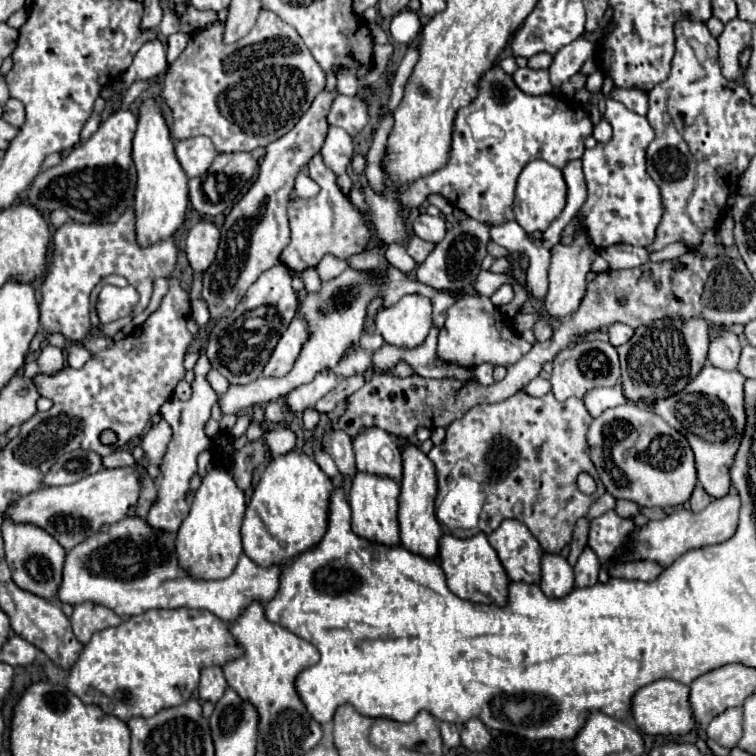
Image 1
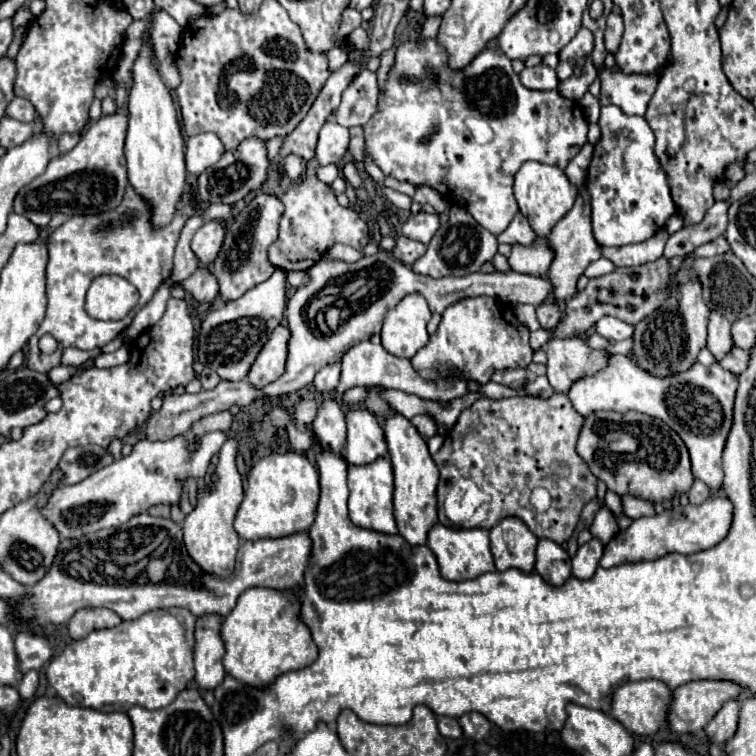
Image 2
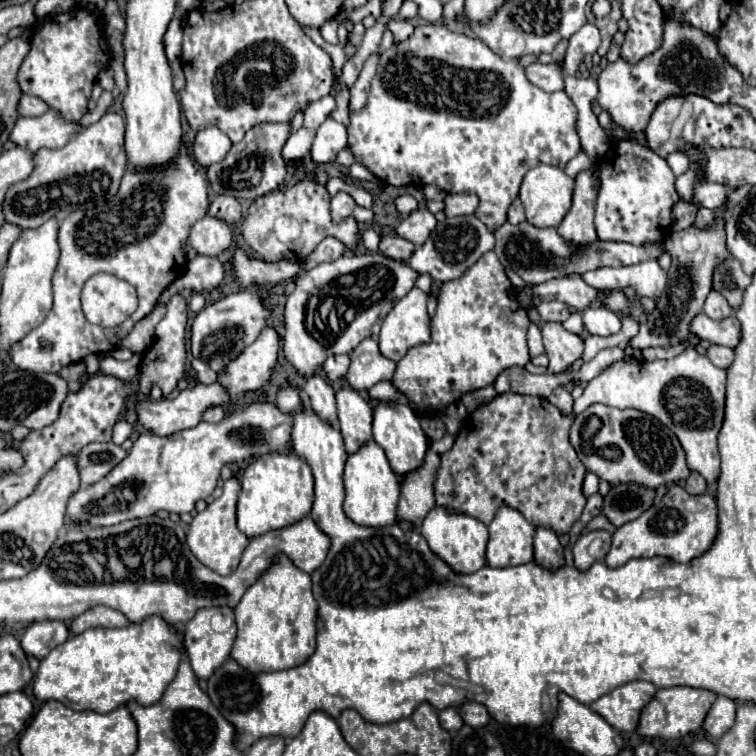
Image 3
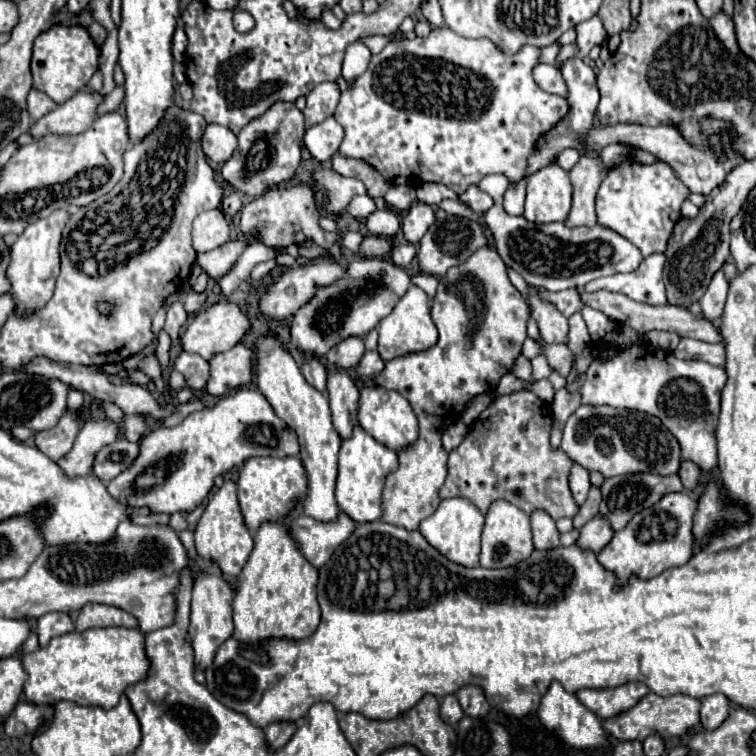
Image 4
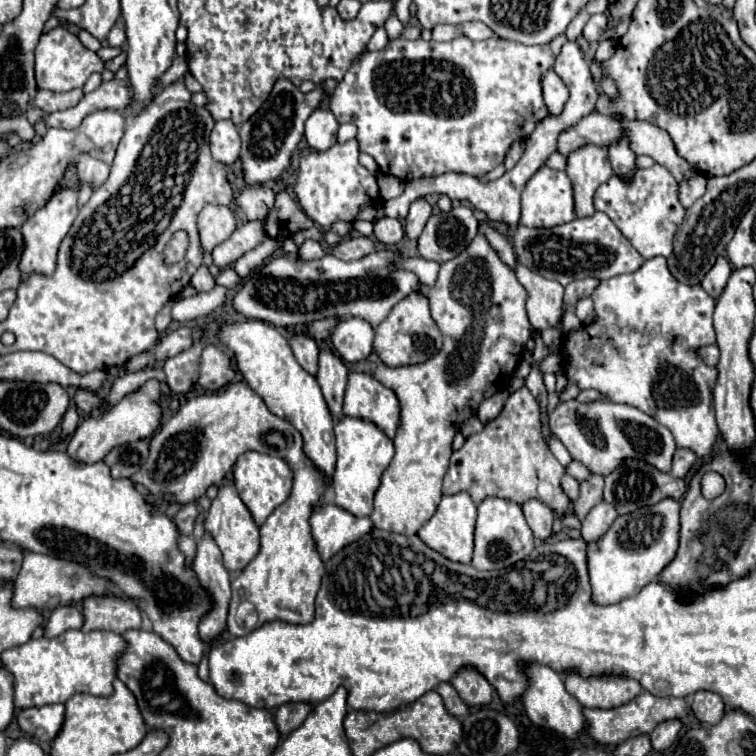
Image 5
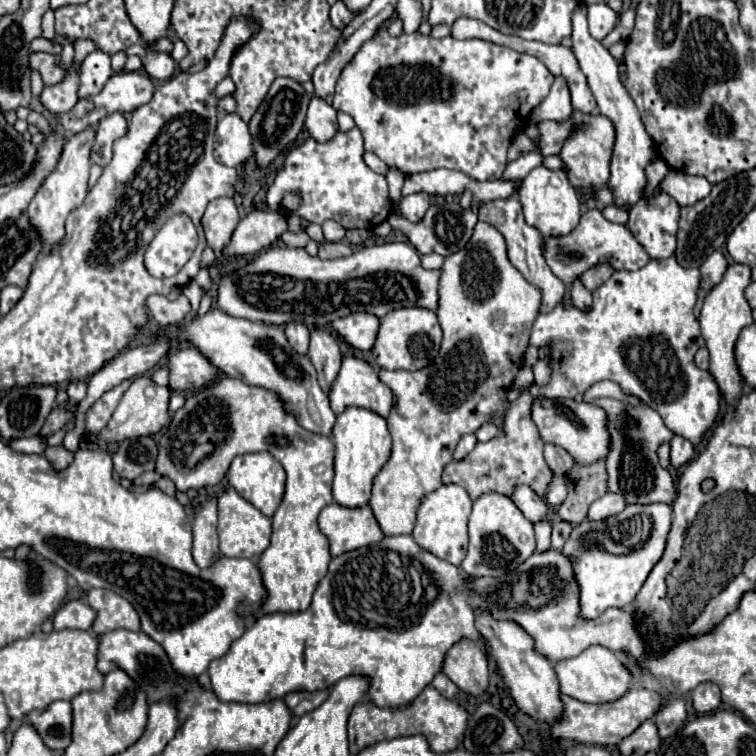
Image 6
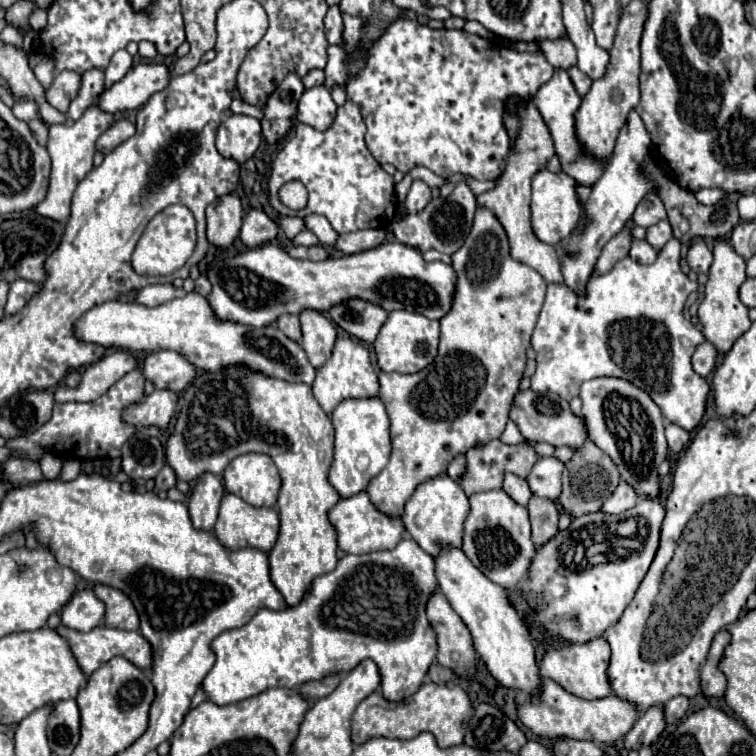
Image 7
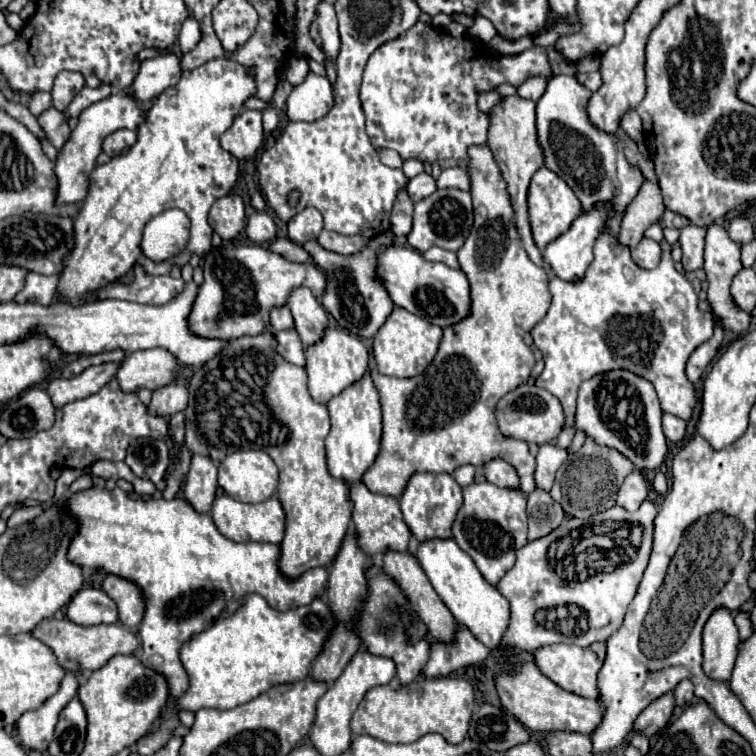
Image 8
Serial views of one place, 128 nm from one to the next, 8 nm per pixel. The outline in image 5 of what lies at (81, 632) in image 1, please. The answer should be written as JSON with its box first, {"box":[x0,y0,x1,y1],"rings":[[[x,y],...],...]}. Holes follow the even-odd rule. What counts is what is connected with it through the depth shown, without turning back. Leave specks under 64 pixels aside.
{"box":[82,596,142,634],"rings":[[[90,596],[84,598],[84,626],[82,632],[112,630],[124,634],[126,630],[140,628],[142,612],[132,600],[118,596]]]}

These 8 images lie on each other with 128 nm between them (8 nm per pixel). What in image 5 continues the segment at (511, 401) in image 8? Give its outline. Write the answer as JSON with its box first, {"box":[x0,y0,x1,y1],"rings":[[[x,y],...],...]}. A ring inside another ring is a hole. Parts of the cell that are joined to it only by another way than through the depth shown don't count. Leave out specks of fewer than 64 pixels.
{"box":[550,400,676,476],"rings":[[[578,400],[560,402],[550,414],[550,428],[556,438],[562,440],[570,456],[582,462],[592,474],[606,476],[630,458],[644,460],[660,472],[670,472],[672,468],[672,458],[676,452],[672,432],[656,418],[626,404],[612,404],[604,400],[590,404],[580,404]]]}

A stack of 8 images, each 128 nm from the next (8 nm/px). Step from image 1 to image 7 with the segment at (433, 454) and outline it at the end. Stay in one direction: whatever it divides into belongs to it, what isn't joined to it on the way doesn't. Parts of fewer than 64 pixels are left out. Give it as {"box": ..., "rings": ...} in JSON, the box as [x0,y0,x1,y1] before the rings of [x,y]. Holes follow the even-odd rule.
{"box":[456,440,540,496],"rings":[[[492,440],[484,446],[474,446],[466,452],[466,472],[456,480],[462,490],[466,492],[466,496],[472,496],[476,492],[484,492],[484,490],[494,490],[494,488],[502,488],[504,482],[504,474],[512,472],[520,478],[528,478],[532,466],[540,460],[540,454],[536,452],[534,444],[530,440],[524,440],[518,446],[508,446],[502,444],[500,440]]]}

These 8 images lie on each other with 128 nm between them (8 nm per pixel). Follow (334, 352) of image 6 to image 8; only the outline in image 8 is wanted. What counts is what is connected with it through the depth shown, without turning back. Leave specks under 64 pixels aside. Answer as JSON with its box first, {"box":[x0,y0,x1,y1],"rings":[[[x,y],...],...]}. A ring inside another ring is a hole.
{"box":[288,288,328,346],"rings":[[[294,288],[288,298],[288,308],[294,316],[294,326],[302,344],[312,346],[320,342],[328,326],[328,316],[312,292],[308,292],[308,288]]]}

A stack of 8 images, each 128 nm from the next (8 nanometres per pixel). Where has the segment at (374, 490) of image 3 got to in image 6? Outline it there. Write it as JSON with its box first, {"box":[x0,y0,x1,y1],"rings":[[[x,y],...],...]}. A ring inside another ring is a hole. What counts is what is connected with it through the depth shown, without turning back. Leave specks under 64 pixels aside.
{"box":[332,406,392,508],"rings":[[[356,406],[346,408],[342,414],[336,416],[332,442],[334,442],[334,452],[336,452],[334,454],[336,476],[332,484],[334,502],[346,508],[362,508],[370,502],[374,476],[390,458],[392,442],[390,442],[390,432],[386,428],[386,420],[378,416],[376,412],[370,412],[364,408],[356,408]]]}

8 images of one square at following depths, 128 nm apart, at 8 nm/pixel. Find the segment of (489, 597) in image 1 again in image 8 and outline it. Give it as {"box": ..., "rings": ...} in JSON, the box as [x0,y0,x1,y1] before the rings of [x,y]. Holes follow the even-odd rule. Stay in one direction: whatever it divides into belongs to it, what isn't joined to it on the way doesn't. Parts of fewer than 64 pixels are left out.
{"box":[400,474,462,542],"rings":[[[414,474],[400,498],[404,522],[418,542],[432,538],[452,538],[452,524],[462,506],[462,488],[450,474]]]}

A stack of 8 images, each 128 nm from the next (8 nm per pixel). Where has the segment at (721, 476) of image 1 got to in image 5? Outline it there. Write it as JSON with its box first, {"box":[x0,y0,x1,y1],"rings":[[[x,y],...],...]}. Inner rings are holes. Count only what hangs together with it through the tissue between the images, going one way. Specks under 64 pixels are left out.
{"box":[564,256,718,458],"rings":[[[664,256],[646,260],[632,274],[602,280],[592,292],[592,300],[596,308],[596,320],[590,326],[582,326],[580,330],[568,334],[564,340],[568,354],[568,378],[576,380],[582,390],[592,388],[600,392],[602,400],[606,402],[628,404],[642,412],[648,412],[650,416],[656,416],[656,420],[660,420],[660,424],[664,424],[674,434],[678,448],[688,448],[698,458],[710,456],[718,438],[712,404],[712,390],[716,386],[718,370],[698,360],[694,350],[702,344],[716,342],[712,326],[714,300],[702,290],[702,286],[688,288],[686,284],[676,282],[668,272]]]}

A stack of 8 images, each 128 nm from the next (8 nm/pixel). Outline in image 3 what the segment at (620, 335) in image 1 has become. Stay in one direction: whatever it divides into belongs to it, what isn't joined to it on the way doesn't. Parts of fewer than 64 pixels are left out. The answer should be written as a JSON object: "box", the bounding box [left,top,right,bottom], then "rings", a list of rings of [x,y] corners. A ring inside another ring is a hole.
{"box":[582,308,620,336],"rings":[[[588,308],[588,310],[584,310],[582,318],[584,318],[586,330],[596,336],[610,336],[620,330],[618,314],[606,310],[606,308]]]}

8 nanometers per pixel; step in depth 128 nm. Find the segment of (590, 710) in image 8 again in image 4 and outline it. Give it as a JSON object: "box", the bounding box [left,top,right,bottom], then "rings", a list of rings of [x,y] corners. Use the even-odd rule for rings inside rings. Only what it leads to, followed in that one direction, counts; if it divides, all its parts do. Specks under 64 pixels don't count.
{"box":[604,692,700,740],"rings":[[[648,692],[634,708],[618,714],[616,718],[604,720],[604,728],[610,736],[618,738],[618,740],[644,740],[652,734],[660,734],[664,738],[674,738],[674,736],[682,736],[686,734],[690,728],[700,724],[700,700],[686,696],[686,694],[674,694],[674,696],[658,696],[654,692]]]}

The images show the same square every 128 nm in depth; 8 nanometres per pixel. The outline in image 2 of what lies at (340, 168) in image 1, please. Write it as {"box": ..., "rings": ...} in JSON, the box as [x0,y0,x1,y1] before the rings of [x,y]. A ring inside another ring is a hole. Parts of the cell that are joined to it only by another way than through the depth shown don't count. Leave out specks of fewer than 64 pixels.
{"box":[316,120,348,166],"rings":[[[328,120],[324,124],[324,128],[320,130],[320,138],[318,138],[318,146],[316,146],[316,158],[322,166],[326,164],[338,164],[346,150],[348,150],[348,128],[336,124],[334,120]]]}

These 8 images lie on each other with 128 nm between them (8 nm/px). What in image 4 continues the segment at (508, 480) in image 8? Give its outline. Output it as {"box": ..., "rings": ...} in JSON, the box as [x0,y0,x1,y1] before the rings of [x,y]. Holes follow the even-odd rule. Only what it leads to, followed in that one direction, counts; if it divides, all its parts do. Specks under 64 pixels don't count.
{"box":[530,512,560,550],"rings":[[[534,512],[530,516],[530,524],[536,550],[552,550],[560,546],[560,532],[556,530],[554,520],[546,512]]]}

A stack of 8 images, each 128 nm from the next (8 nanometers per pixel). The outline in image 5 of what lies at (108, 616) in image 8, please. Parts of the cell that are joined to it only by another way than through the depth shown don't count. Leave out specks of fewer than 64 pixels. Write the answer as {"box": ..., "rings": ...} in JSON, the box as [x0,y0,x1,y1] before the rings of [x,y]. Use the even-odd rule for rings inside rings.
{"box":[44,604,84,638],"rings":[[[72,604],[60,606],[50,614],[46,628],[44,628],[44,638],[56,638],[70,628],[80,628],[82,622],[84,622],[82,612],[76,606],[72,606]]]}

